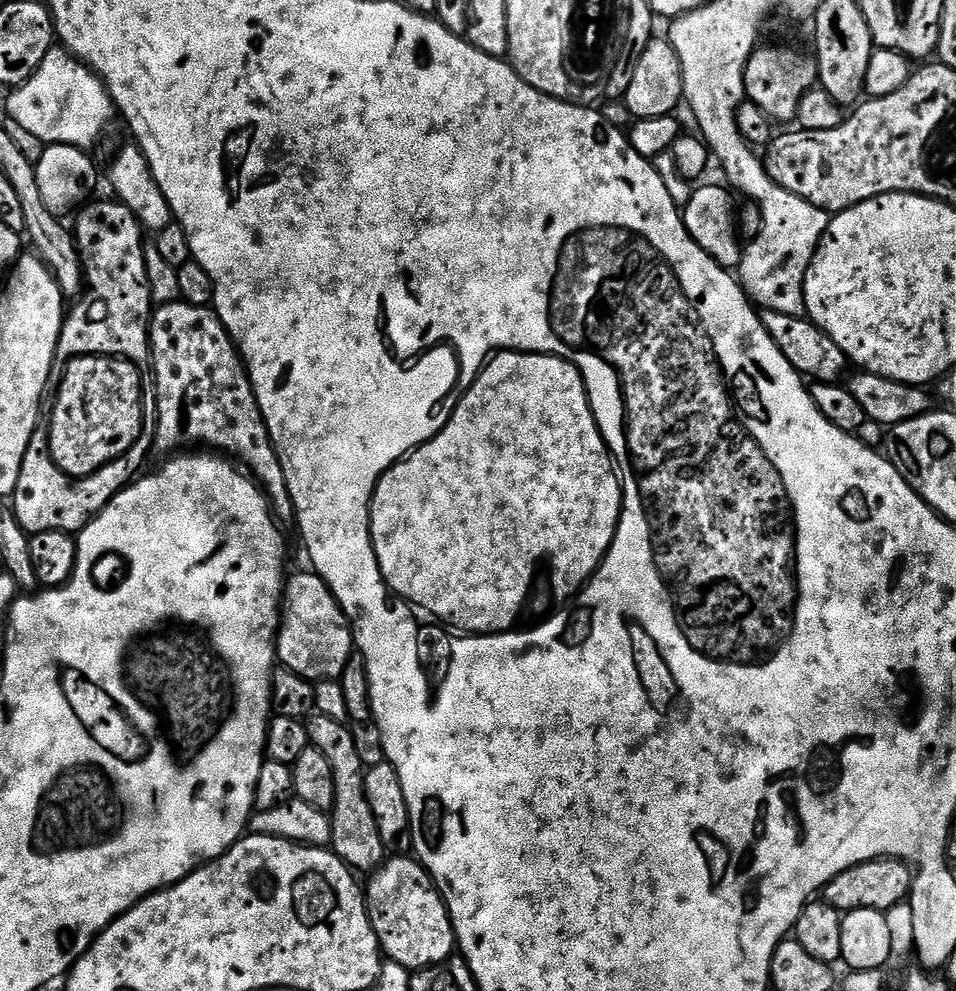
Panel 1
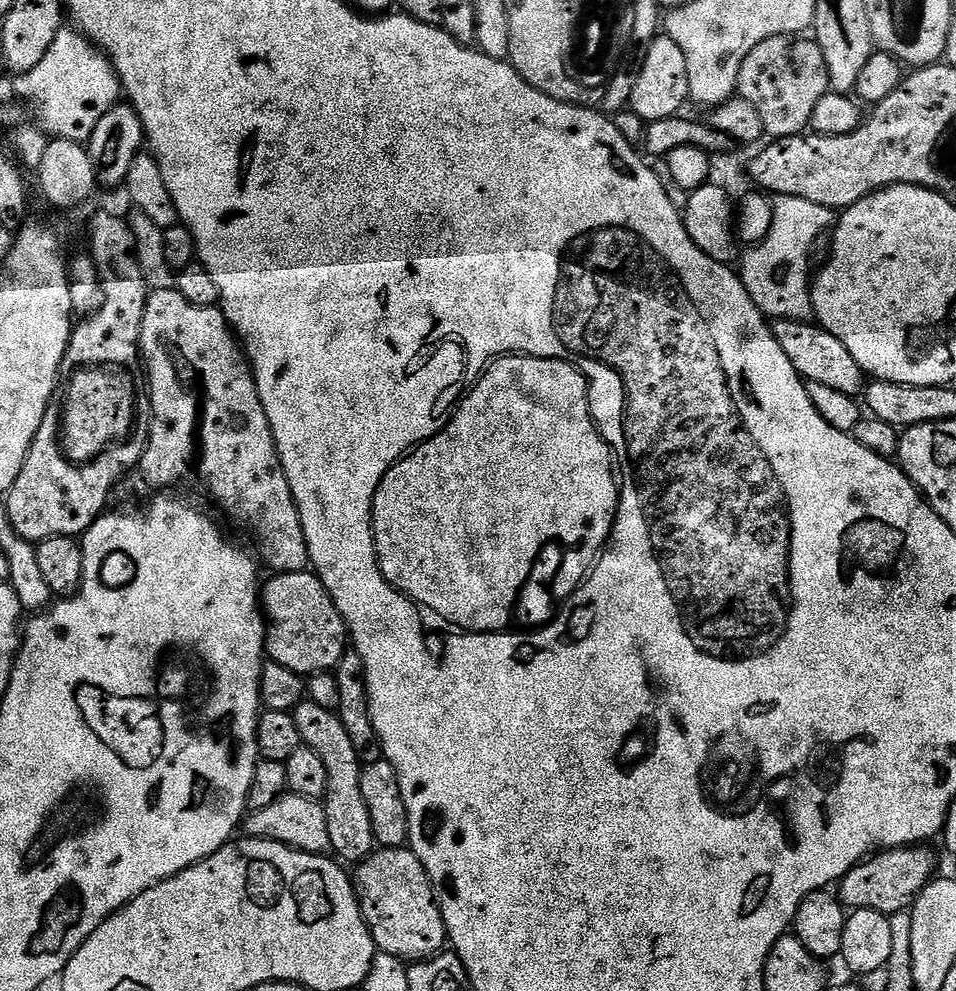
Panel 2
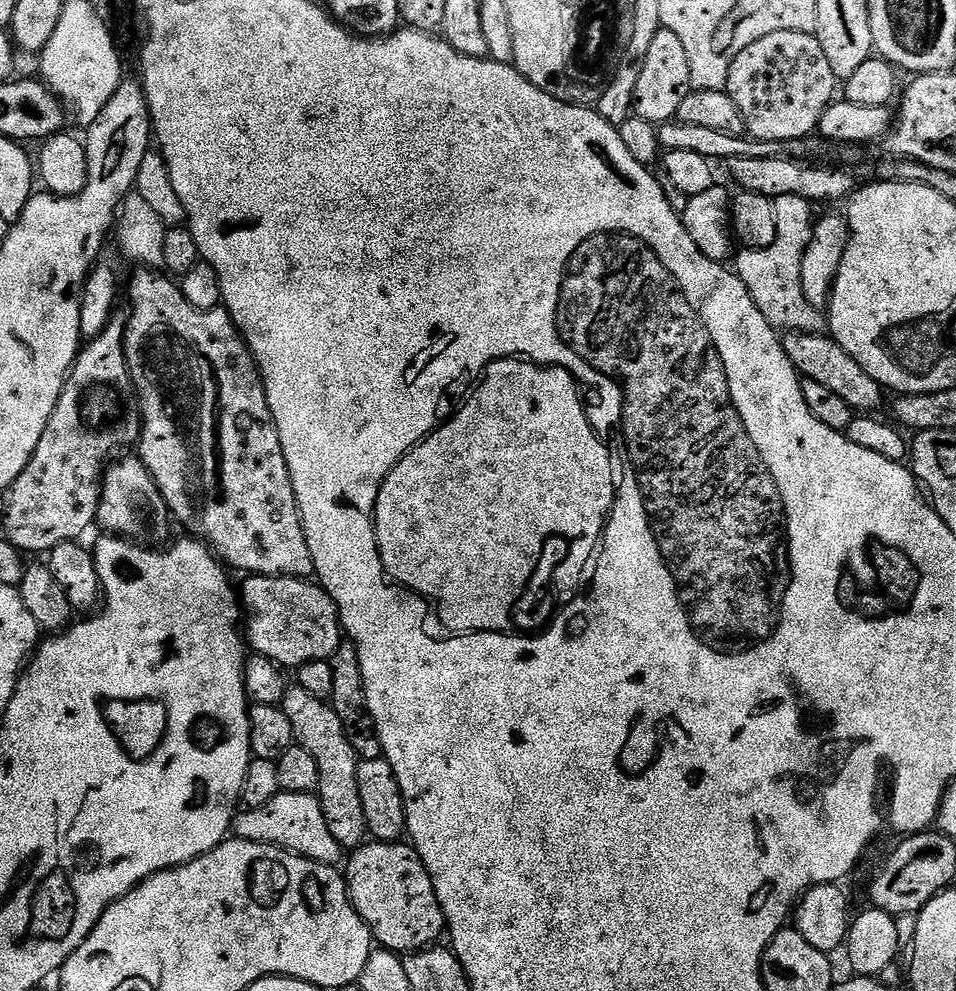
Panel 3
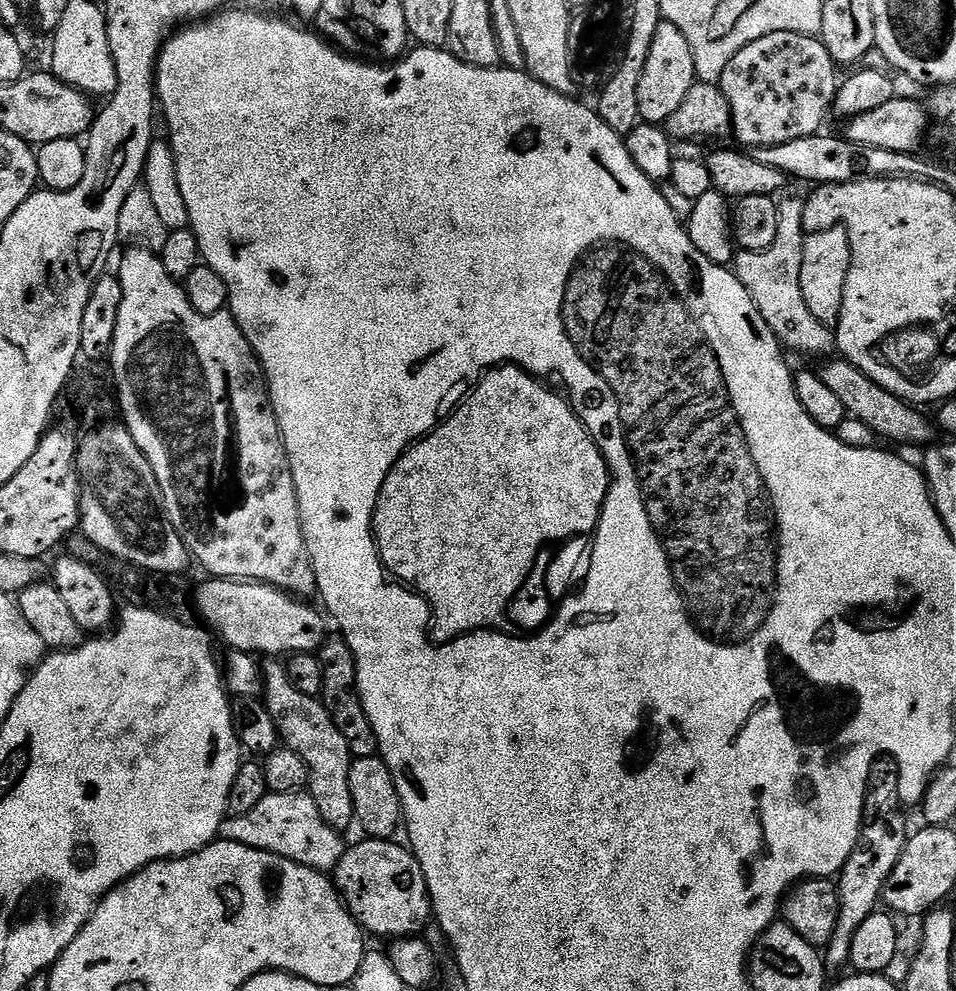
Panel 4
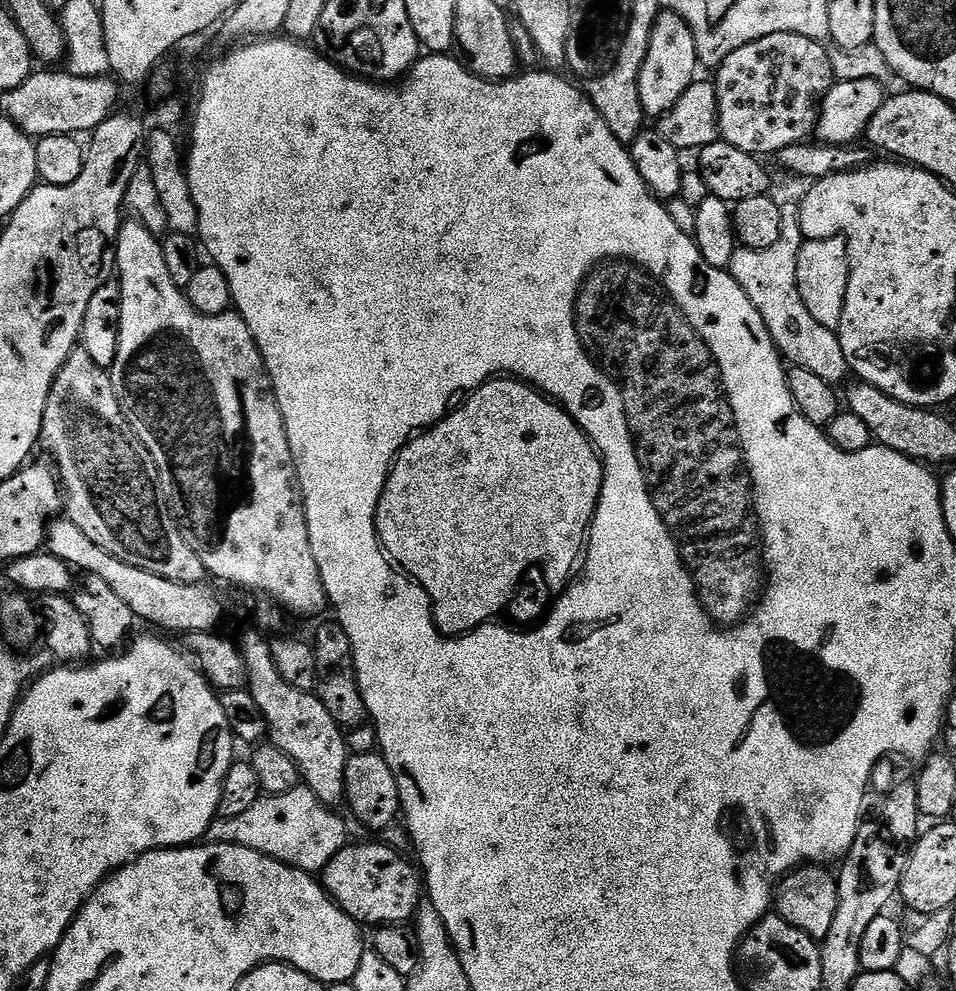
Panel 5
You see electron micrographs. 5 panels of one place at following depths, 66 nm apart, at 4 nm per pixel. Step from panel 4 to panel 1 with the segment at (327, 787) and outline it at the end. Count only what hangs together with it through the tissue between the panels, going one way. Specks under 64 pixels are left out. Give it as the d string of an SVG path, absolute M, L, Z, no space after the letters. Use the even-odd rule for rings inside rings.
M319 714L307 717L306 723L311 747L322 750L322 754L330 758L330 768L334 770L334 806L330 813L331 851L357 873L371 874L384 863L386 853L382 834L378 834L374 813L370 811L370 802L366 802L366 782L364 781L366 769L362 758L358 758L351 727L345 722L334 722L334 718L326 718Z

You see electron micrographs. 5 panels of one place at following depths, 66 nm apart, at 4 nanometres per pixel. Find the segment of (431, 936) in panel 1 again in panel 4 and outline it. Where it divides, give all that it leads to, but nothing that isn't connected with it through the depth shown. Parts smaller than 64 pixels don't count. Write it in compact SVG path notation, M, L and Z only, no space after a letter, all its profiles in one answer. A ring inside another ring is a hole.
M395 839L361 841L346 848L334 871L335 886L344 897L349 914L368 934L403 938L423 933L434 913L426 874L422 874L422 866L411 847L396 844Z

